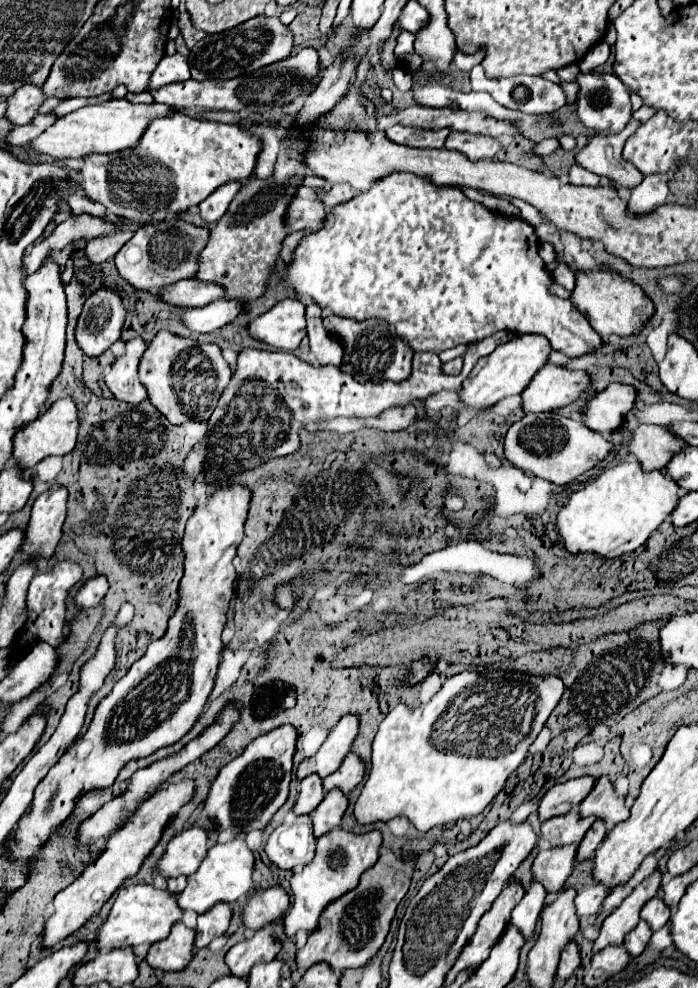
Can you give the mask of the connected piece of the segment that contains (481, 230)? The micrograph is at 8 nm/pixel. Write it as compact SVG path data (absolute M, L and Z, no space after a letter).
M394 172L390 176L384 176L380 180L376 180L372 184L372 188L368 192L362 192L358 196L354 196L352 200L334 206L326 220L322 222L322 228L316 232L306 234L300 244L296 246L294 254L292 254L292 262L286 266L284 276L280 278L280 282L284 282L288 288L292 288L300 298L308 296L320 306L320 308L330 308L334 314L344 316L344 318L354 318L354 320L368 320L368 318L382 318L386 322L390 322L398 336L414 350L414 352L444 352L448 348L454 348L458 344L474 344L480 342L484 338L488 338L490 334L498 332L498 330L514 330L518 334L524 332L534 332L534 334L544 334L552 348L566 354L568 358L580 358L586 354L592 354L594 350L604 346L604 340L592 330L592 326L588 324L588 320L576 310L576 306L570 300L562 300L556 294L550 292L554 280L550 276L550 272L546 270L542 258L538 256L538 236L534 234L534 230L530 232L530 240L522 234L522 222L512 220L510 224L506 224L506 228L498 228L498 216L486 208L480 202L470 200L460 188L456 186L436 186L432 184L432 180L410 174L410 172Z

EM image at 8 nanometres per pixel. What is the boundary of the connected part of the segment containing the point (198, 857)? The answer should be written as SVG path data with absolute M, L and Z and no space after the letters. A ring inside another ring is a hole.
M192 826L174 836L160 860L158 874L170 876L190 876L198 870L200 862L208 854L208 830L202 826Z

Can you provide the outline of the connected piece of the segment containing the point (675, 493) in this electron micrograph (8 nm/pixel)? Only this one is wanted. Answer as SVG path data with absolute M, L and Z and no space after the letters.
M628 460L604 470L592 484L574 492L558 514L558 532L568 552L596 552L616 558L642 546L680 500L680 486L664 472L646 472L638 460Z

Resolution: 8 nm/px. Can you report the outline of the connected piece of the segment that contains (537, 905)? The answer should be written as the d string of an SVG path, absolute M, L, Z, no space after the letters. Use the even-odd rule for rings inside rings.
M532 880L528 892L518 902L518 906L512 910L510 924L516 926L522 932L522 936L524 936L526 942L534 936L536 922L538 922L538 916L540 916L542 906L544 906L544 898L546 898L544 886L540 882L536 882L536 880Z

